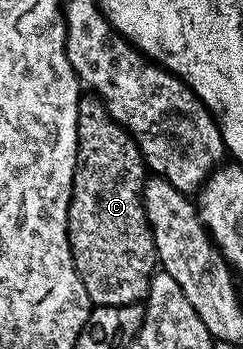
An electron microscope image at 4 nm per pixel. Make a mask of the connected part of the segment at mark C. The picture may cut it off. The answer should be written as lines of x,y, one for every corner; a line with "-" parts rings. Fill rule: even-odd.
82,94
77,114
77,168
69,202
69,248
90,304
126,307
141,303
149,296
149,286
159,264
153,234
141,204
141,190
146,178
145,159
133,134
114,121
96,95

